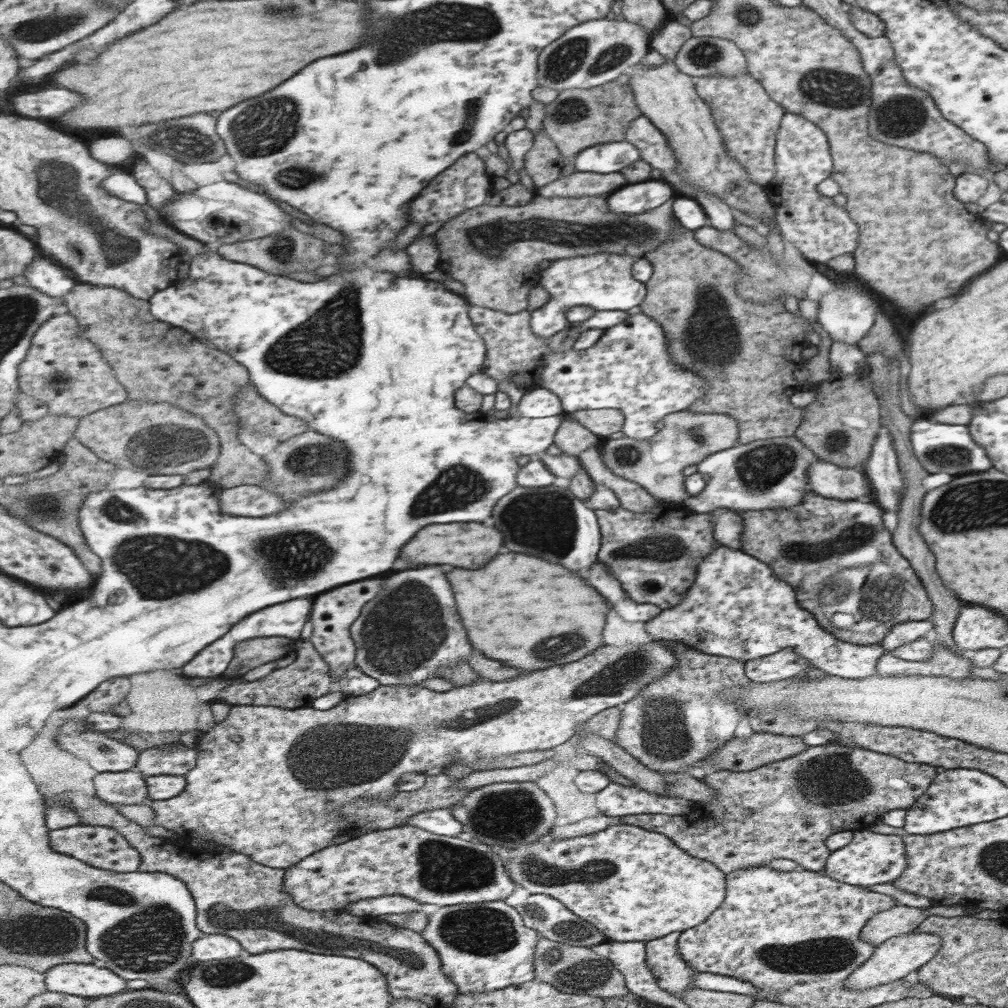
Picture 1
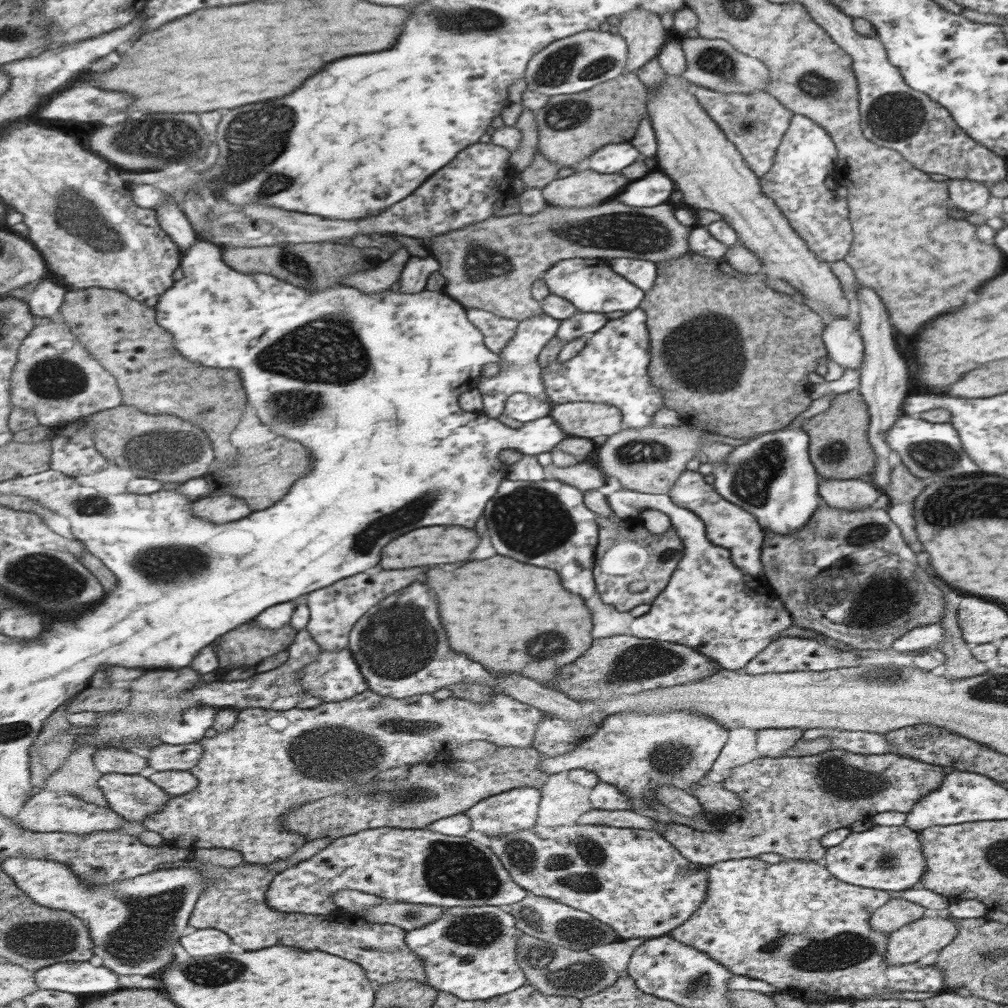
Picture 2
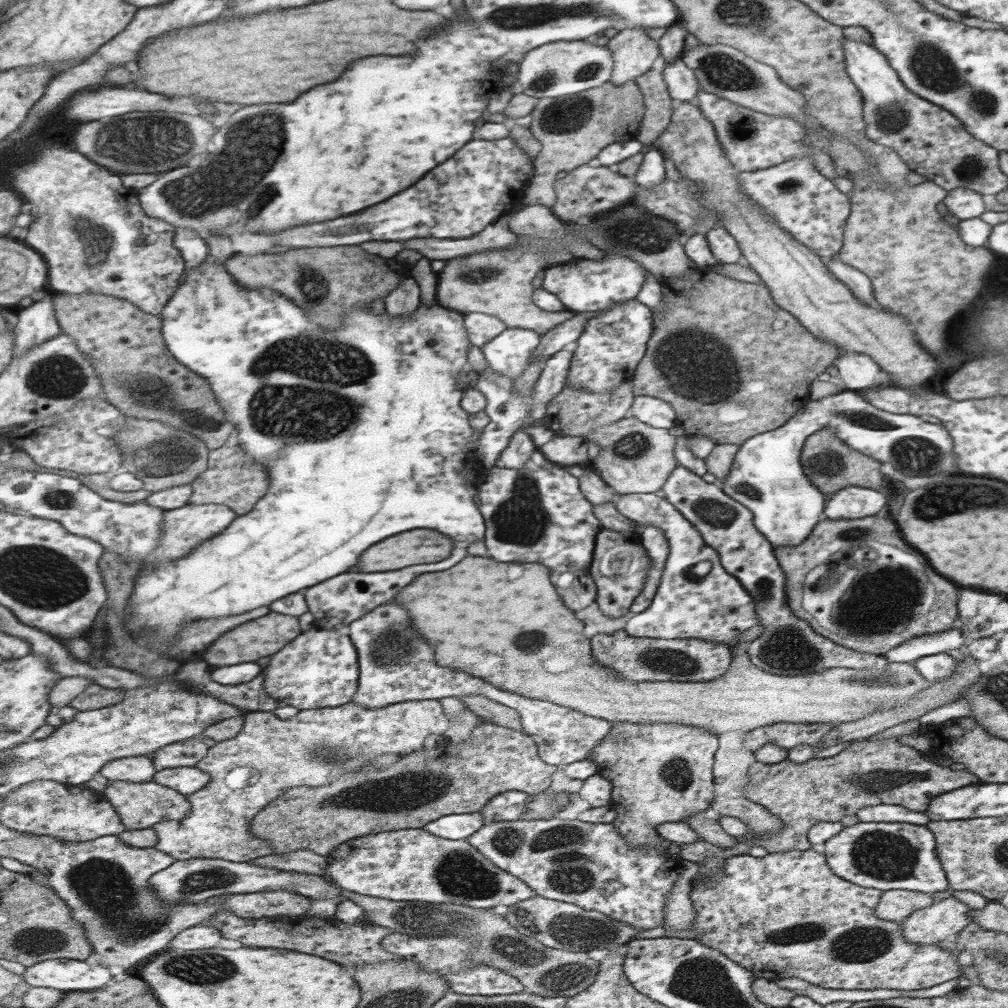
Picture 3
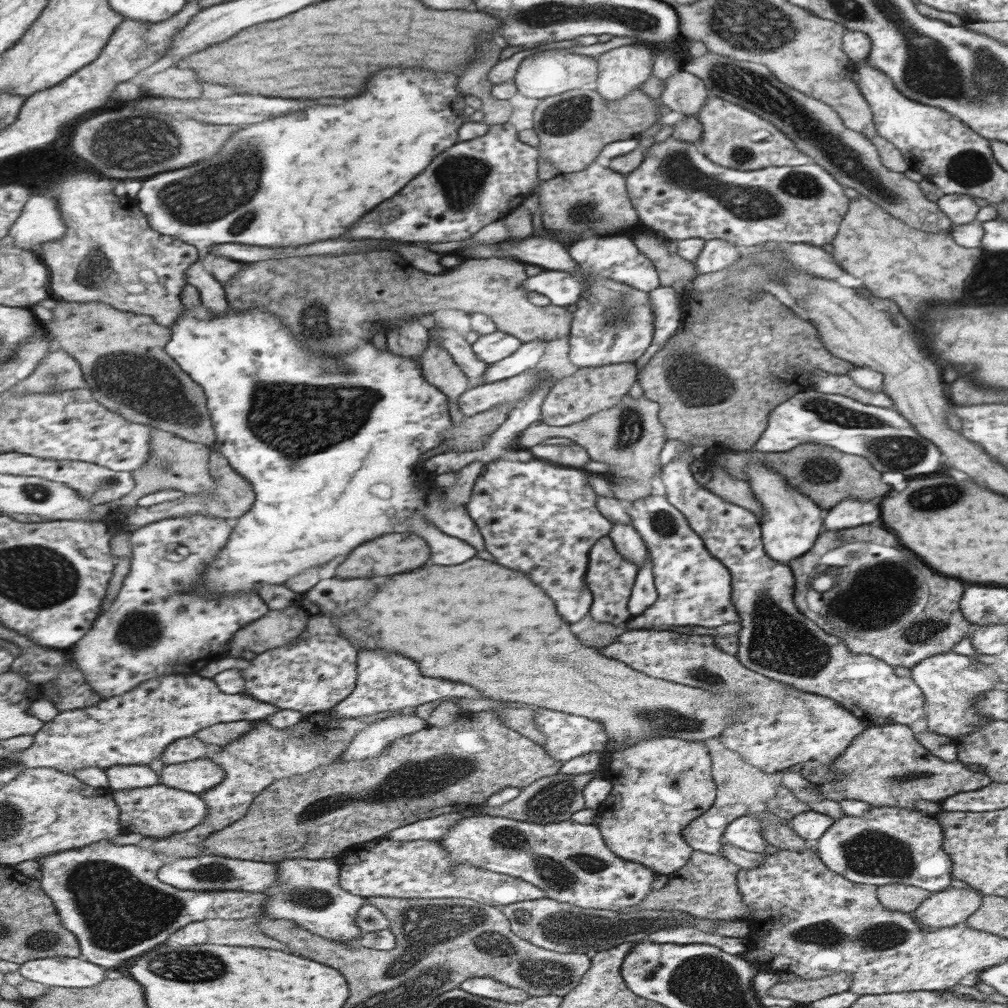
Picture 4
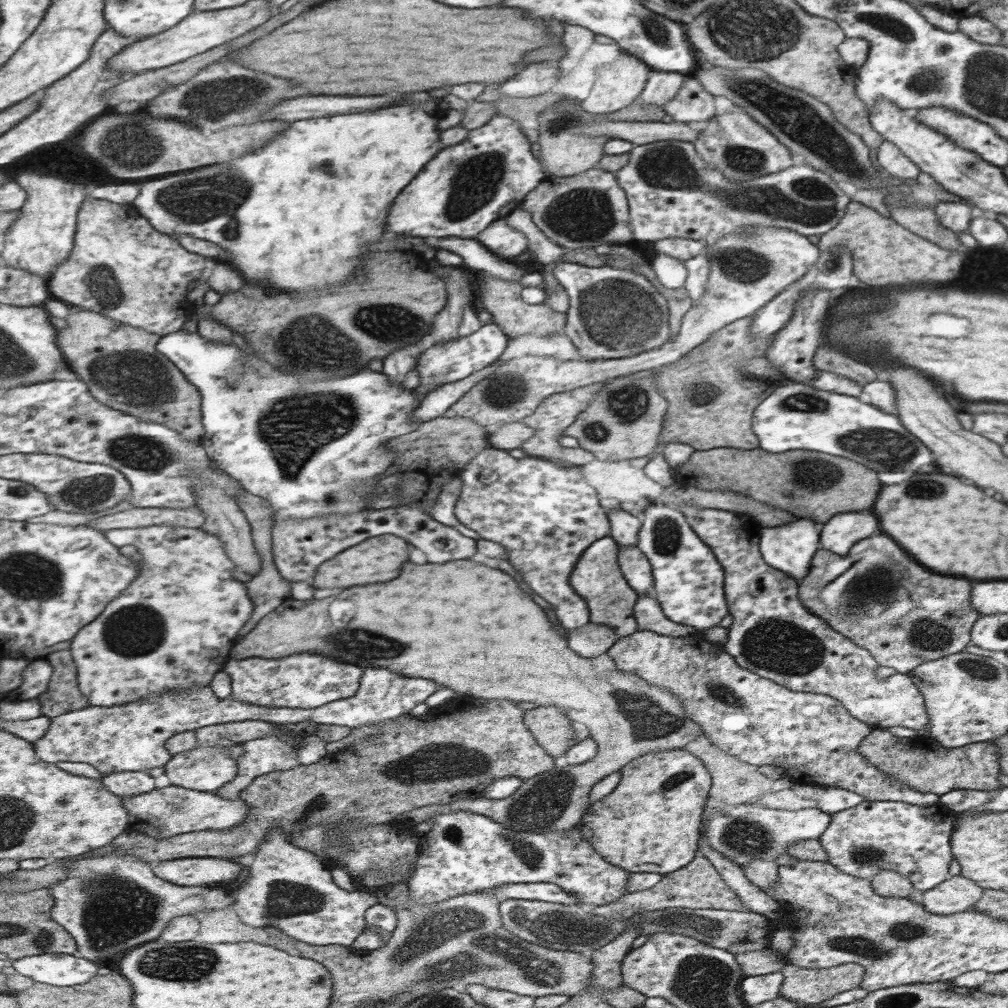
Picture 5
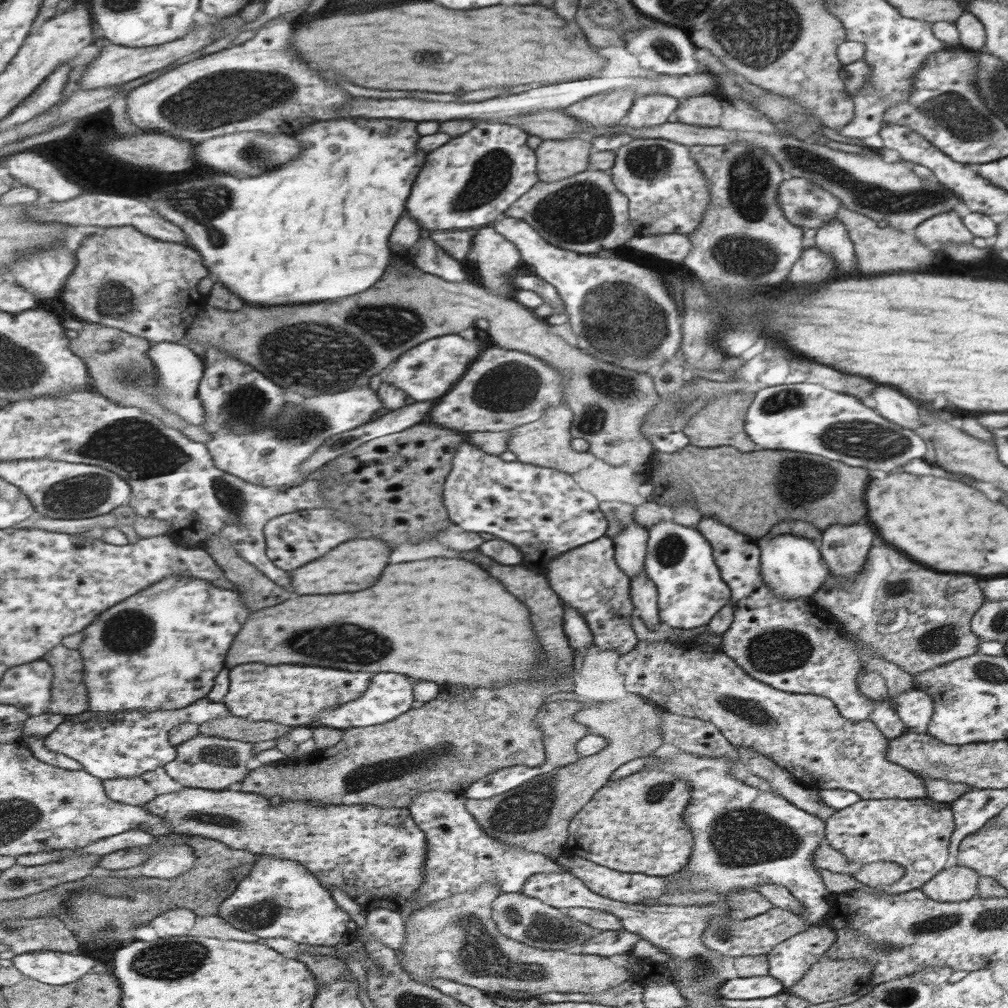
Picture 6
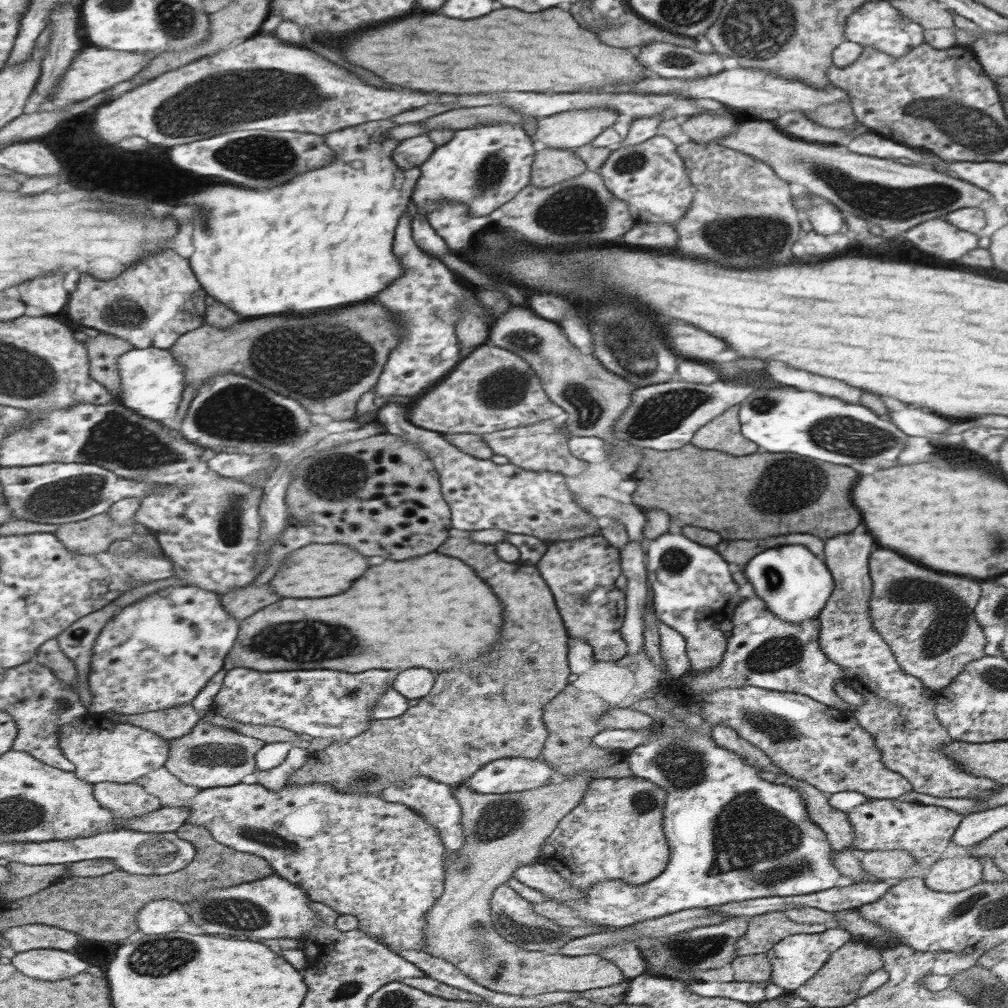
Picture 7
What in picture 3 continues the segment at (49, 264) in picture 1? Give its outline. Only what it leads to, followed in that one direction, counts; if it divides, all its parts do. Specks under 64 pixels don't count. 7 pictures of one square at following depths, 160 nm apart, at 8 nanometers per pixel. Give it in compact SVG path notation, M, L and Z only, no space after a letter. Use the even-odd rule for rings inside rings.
M54 292L53 296L46 294L27 308L17 310L14 330L18 340L14 348L14 360L34 346L51 340L63 332L57 318L54 297Z

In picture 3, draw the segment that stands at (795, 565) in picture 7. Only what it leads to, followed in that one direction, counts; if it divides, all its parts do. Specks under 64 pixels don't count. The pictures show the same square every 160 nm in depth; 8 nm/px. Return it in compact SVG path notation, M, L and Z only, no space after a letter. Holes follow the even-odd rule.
M842 390L833 395L810 400L803 411L790 417L787 424L763 434L755 434L738 444L733 468L720 485L735 502L751 511L752 523L770 542L780 547L798 545L825 518L823 494L806 476L801 475L801 448L810 436L821 429L833 427L836 435L851 449L869 455L879 462L888 462L905 476L931 476L941 472L958 472L953 463L953 442L943 425L929 423L925 418L909 414L890 414L878 410L854 391Z

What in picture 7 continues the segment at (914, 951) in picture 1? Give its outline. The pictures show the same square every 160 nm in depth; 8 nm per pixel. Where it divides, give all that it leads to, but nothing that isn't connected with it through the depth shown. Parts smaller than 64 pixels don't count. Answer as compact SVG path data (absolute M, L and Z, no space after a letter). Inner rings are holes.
M968 854L951 858L942 856L924 876L926 886L939 893L962 892L982 881L982 863Z

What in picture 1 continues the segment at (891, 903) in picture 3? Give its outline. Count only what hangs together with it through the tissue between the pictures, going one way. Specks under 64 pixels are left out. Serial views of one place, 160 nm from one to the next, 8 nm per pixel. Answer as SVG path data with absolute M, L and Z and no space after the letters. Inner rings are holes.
M900 904L874 914L861 930L863 942L869 942L872 946L879 946L888 938L907 934L927 916L923 909L909 907Z

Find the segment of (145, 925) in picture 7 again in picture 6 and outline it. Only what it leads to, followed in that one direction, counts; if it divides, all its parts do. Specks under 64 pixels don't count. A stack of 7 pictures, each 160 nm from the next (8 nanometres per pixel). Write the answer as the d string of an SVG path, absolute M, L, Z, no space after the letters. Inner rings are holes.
M178 907L160 913L149 924L161 938L189 936L193 926L196 925L197 919L198 916L193 913L192 909Z

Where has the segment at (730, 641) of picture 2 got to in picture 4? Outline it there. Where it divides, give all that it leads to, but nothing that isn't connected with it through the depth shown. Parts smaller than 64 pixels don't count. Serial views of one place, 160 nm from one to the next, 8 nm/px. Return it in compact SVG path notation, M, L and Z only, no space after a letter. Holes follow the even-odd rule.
M650 495L645 498L635 499L625 504L630 525L635 529L646 546L648 555L653 562L654 587L656 588L656 599L643 614L631 618L627 622L628 629L653 629L657 631L671 631L677 627L702 627L716 628L727 623L739 623L739 615L730 598L732 592L729 571L716 559L713 558L704 547L703 541L695 534L687 524L686 517L663 495Z

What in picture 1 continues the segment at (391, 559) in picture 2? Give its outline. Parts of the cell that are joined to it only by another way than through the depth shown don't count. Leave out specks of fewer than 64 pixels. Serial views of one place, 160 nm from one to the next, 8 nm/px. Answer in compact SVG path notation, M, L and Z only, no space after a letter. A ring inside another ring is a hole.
M479 522L429 526L419 532L419 538L415 538L415 542L407 546L407 550L403 550L403 558L409 558L409 562L413 564L453 564L459 568L477 570L487 566L487 562L491 562L501 552L503 544L505 544L505 536L501 530L497 530L495 526L487 528L485 524Z

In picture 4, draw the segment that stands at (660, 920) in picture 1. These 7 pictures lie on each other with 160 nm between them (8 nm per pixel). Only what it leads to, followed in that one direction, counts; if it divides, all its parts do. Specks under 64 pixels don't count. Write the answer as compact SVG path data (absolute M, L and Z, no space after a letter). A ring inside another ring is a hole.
M480 814L460 820L439 842L443 843L450 855L458 860L456 866L471 863L496 873L522 878L543 888L549 898L588 909L618 912L633 906L635 910L640 910L640 902L653 890L651 885L657 875L651 867L619 858L606 845L597 825L579 824L573 819L544 825Z

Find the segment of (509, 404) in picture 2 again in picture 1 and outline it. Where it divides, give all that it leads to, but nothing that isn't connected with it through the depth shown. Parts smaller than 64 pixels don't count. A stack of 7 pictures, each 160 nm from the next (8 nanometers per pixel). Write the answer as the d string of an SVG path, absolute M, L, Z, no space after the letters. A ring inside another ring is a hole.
M539 387L525 391L517 412L523 417L545 418L565 414L561 397L552 390Z

